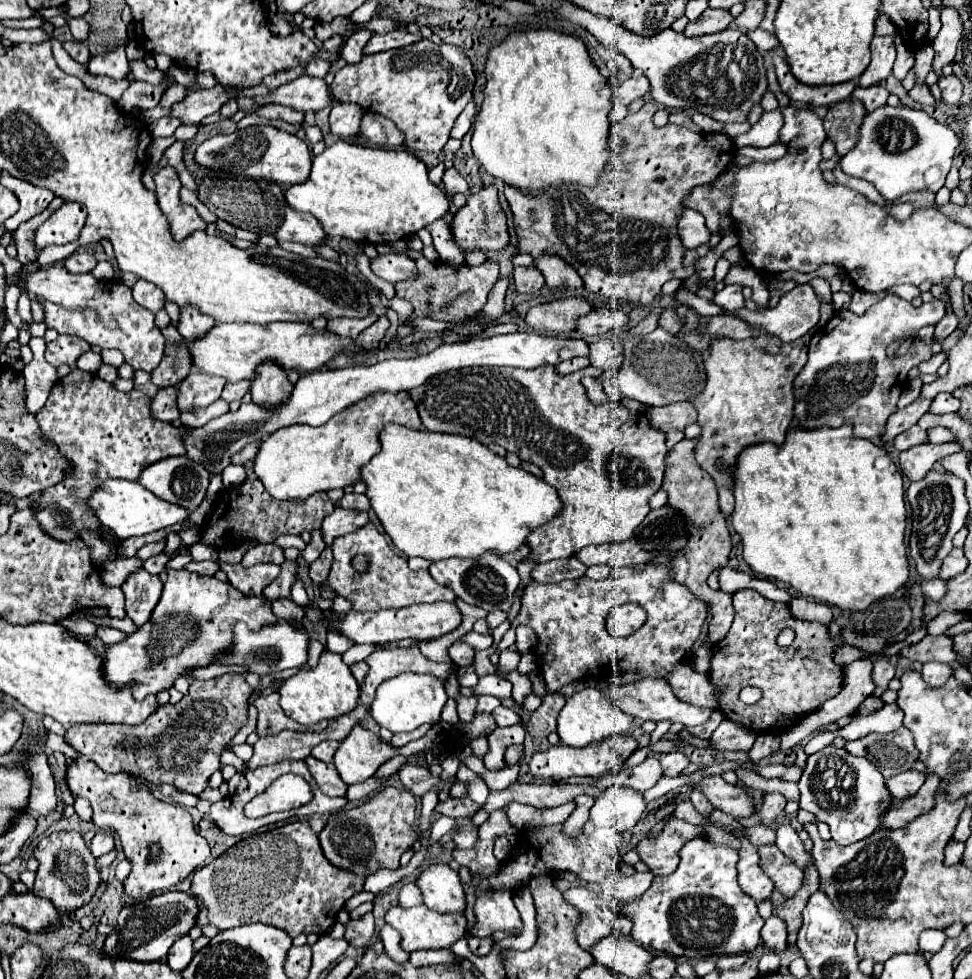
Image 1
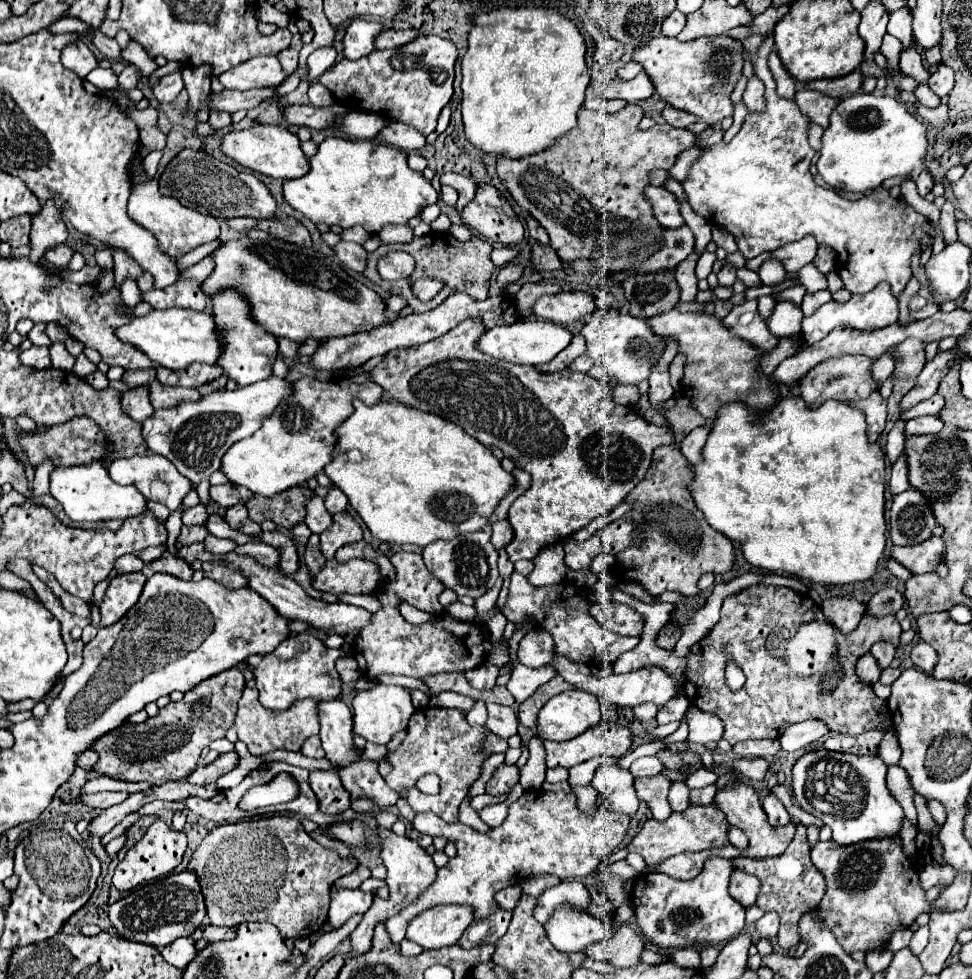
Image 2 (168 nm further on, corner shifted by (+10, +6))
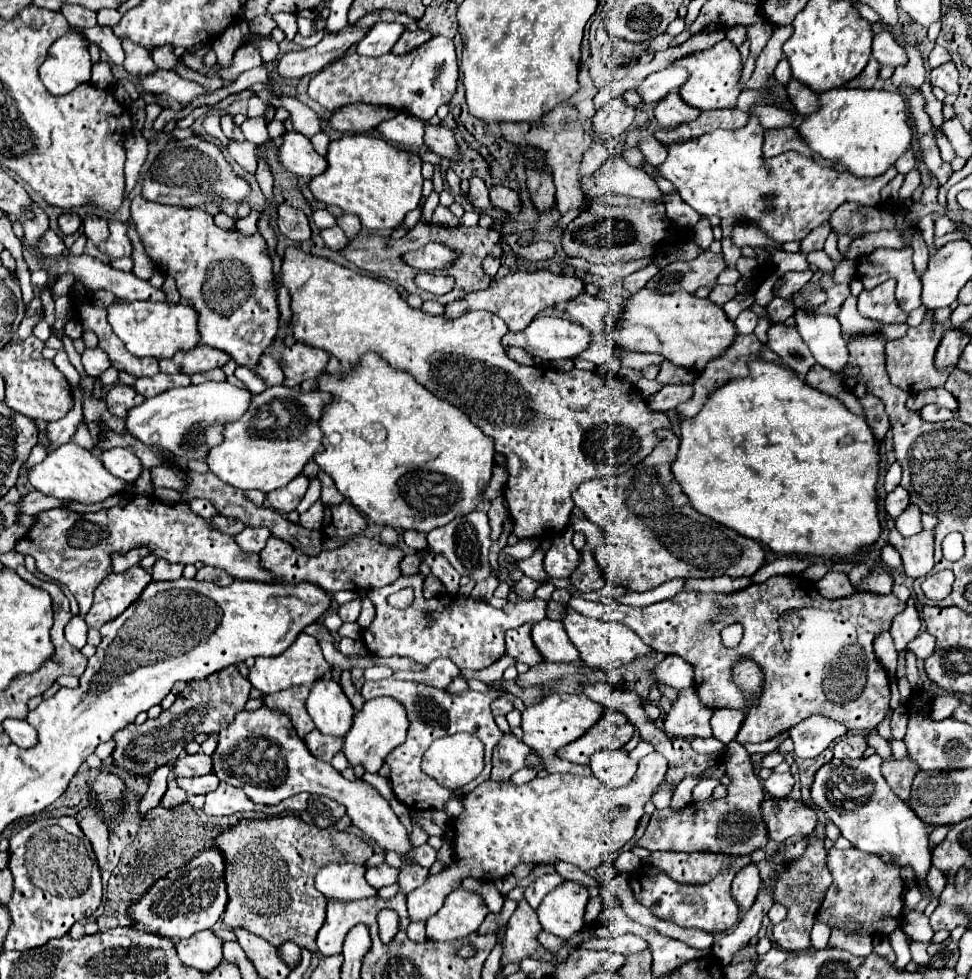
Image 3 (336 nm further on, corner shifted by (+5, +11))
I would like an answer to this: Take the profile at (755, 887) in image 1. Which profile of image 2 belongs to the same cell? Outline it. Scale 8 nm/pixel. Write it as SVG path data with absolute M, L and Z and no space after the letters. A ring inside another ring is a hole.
M733 870L731 874L731 882L729 882L729 894L743 906L749 908L755 904L757 896L759 896L759 880L753 874L747 872L739 872Z

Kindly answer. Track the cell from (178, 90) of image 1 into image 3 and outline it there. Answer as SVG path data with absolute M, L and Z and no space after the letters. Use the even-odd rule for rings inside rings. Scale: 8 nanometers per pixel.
M122 39L122 47L126 51L126 61L124 61L124 69L132 75L152 75L154 71L158 71L156 63L150 59L150 53L144 51L140 45L132 43L130 39Z

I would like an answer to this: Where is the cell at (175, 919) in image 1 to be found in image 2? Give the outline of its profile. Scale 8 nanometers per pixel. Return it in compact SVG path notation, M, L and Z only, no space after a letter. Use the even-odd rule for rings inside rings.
M195 872L169 874L161 880L145 884L145 888L139 888L127 898L121 898L109 906L109 918L119 936L157 948L165 948L171 944L171 940L181 936L191 936L203 924L205 916L205 898L201 894L199 878Z

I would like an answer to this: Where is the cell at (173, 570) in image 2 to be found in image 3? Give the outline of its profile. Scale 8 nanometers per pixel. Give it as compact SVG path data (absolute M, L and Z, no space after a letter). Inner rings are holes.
M158 559L152 569L152 579L154 581L174 581L182 577L182 571L184 571L182 565L170 565L168 561Z

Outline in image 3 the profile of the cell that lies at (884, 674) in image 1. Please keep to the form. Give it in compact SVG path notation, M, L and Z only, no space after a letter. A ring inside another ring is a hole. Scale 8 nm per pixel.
M906 607L900 615L896 615L896 619L892 621L890 627L890 635L894 639L894 647L896 651L904 651L906 645L918 635L920 631L920 615L916 611L916 607Z

